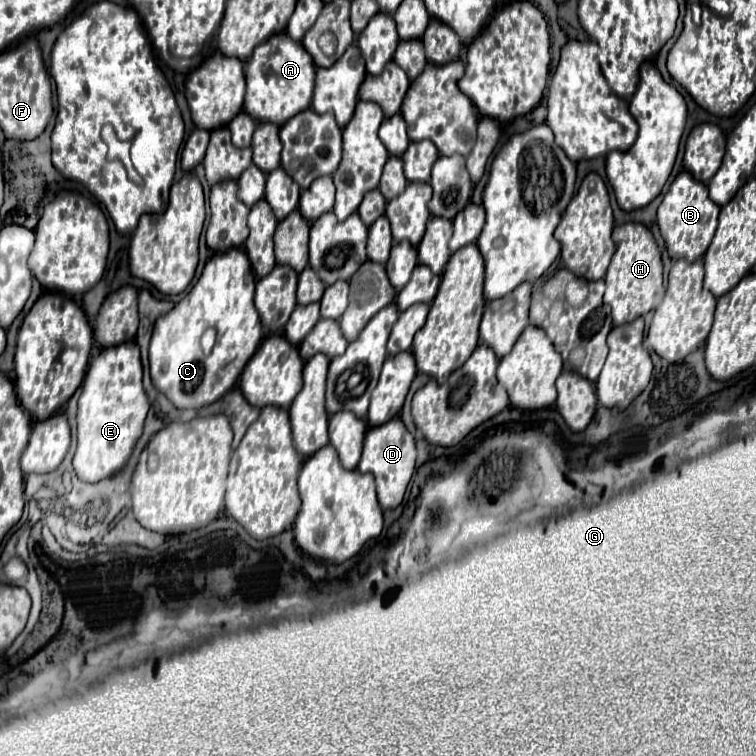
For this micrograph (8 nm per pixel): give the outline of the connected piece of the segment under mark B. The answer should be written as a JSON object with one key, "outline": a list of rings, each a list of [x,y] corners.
{"outline":[[[681,171],[675,181],[671,183],[669,191],[665,193],[659,209],[657,209],[657,223],[661,229],[661,237],[667,243],[667,251],[671,259],[687,259],[695,261],[703,257],[707,251],[715,229],[717,229],[717,217],[721,207],[713,203],[707,195],[707,185],[697,181],[689,171]]]}

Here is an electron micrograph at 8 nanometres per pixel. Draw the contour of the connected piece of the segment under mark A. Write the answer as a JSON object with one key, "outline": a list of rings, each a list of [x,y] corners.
{"outline":[[[277,33],[269,37],[269,41],[257,45],[253,57],[249,57],[249,61],[245,63],[245,111],[255,121],[271,121],[275,125],[283,125],[285,121],[289,121],[289,117],[311,105],[315,71],[317,67],[313,63],[313,57],[309,57],[299,41],[293,41],[287,33]]]}

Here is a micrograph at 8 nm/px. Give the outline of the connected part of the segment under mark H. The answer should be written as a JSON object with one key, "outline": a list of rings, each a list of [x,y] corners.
{"outline":[[[625,223],[625,225],[615,227],[613,241],[617,243],[617,251],[615,251],[611,265],[607,269],[607,275],[605,275],[607,291],[605,291],[603,301],[611,307],[613,325],[623,325],[623,323],[631,323],[637,317],[649,313],[651,309],[655,309],[661,303],[663,293],[665,293],[665,289],[663,289],[663,263],[661,263],[661,253],[659,253],[655,239],[653,239],[653,233],[643,223]]]}

